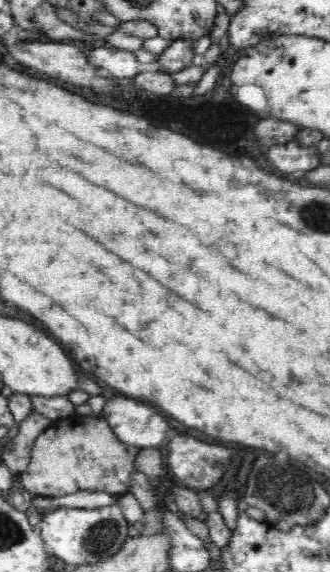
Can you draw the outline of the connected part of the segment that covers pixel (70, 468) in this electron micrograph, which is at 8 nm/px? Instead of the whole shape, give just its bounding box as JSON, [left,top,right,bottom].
[20,413,140,497]

